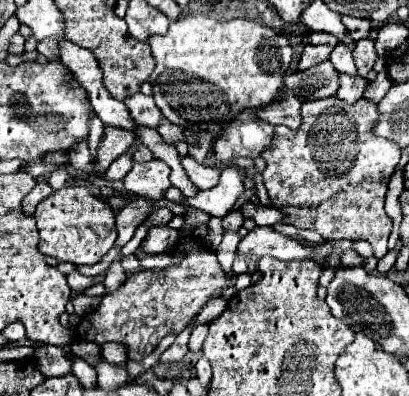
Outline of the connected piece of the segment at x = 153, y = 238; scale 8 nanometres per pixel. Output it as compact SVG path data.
M157 226L151 228L143 240L143 250L147 254L163 254L163 252L171 252L177 246L177 234L179 230L171 228L171 226Z

